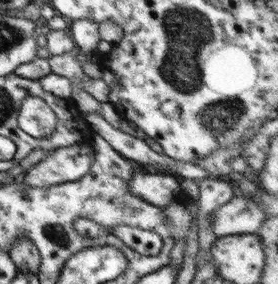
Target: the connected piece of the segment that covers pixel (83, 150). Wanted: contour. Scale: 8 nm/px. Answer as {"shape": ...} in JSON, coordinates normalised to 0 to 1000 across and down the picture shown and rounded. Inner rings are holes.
{"shape":[[[327,504],[216,518],[86,609],[90,651],[165,662],[241,644],[252,630],[284,634],[327,592],[338,542]]]}

